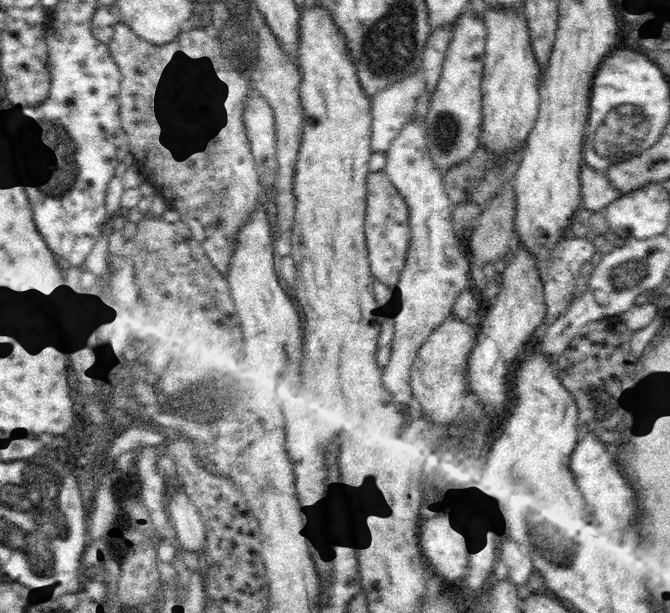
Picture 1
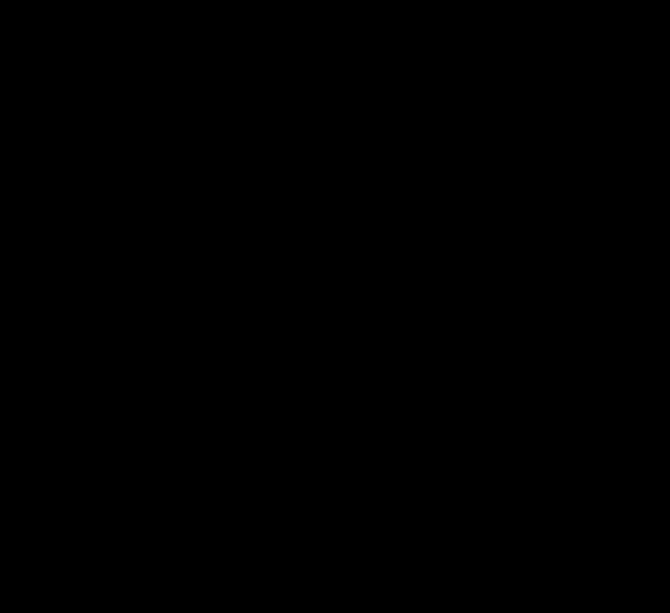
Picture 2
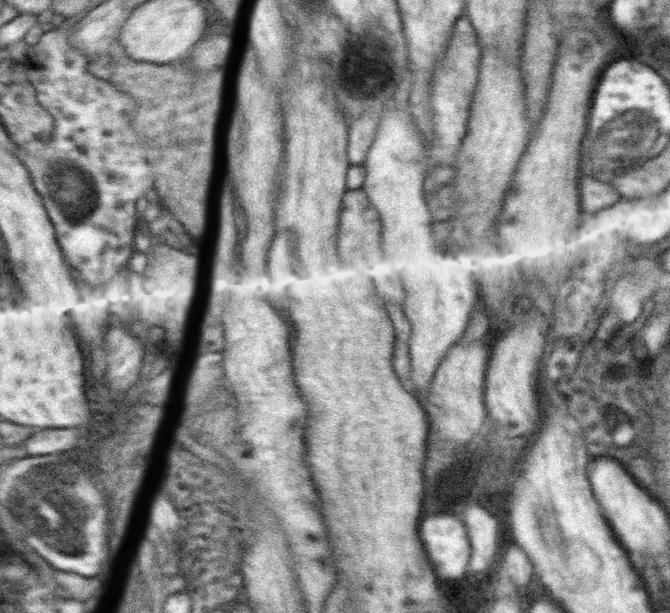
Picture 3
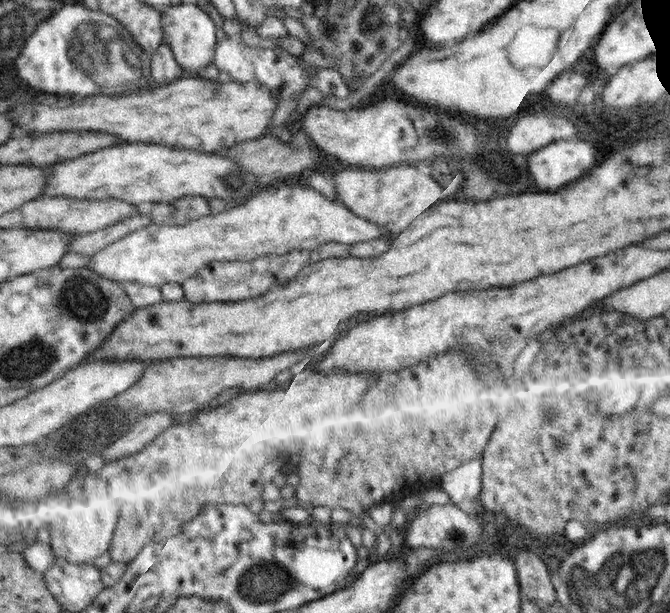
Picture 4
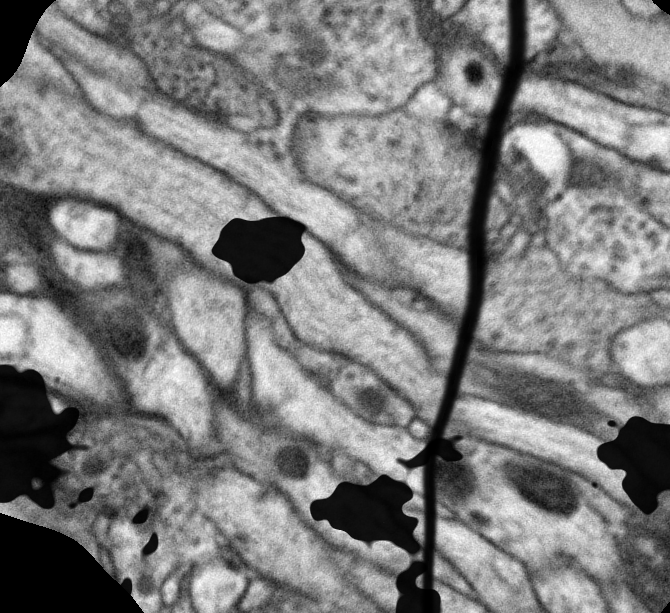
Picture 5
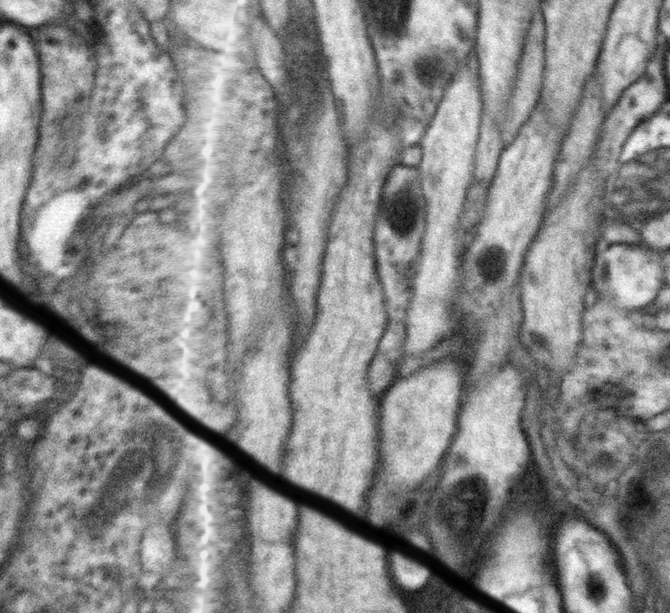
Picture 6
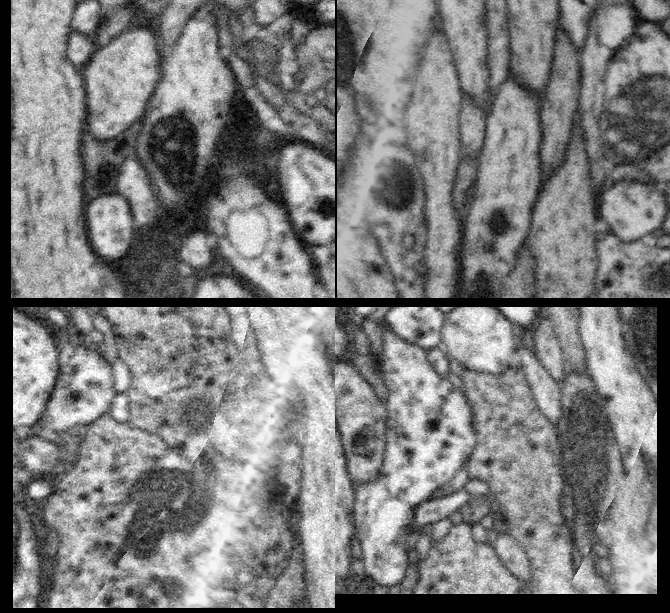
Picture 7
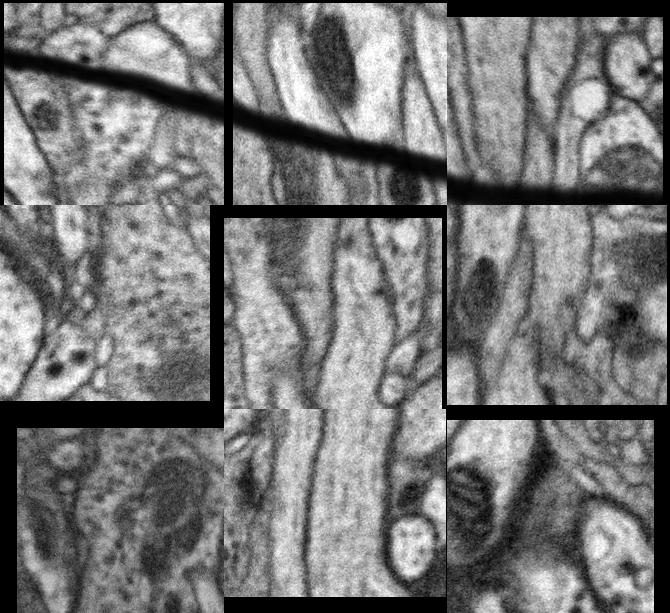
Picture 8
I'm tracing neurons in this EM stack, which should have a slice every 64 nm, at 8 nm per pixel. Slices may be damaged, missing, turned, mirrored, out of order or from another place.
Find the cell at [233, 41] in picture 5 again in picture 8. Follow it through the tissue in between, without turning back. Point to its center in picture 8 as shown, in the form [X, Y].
[214, 611]

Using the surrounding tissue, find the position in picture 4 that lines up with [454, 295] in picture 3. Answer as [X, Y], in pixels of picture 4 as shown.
[286, 204]

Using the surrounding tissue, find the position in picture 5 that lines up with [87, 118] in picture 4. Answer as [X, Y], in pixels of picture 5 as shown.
[353, 601]

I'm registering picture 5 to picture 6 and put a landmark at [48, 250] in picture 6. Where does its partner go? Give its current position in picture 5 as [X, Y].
[529, 138]

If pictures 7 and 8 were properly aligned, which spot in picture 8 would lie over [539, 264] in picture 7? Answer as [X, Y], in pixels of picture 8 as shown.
[537, 245]

